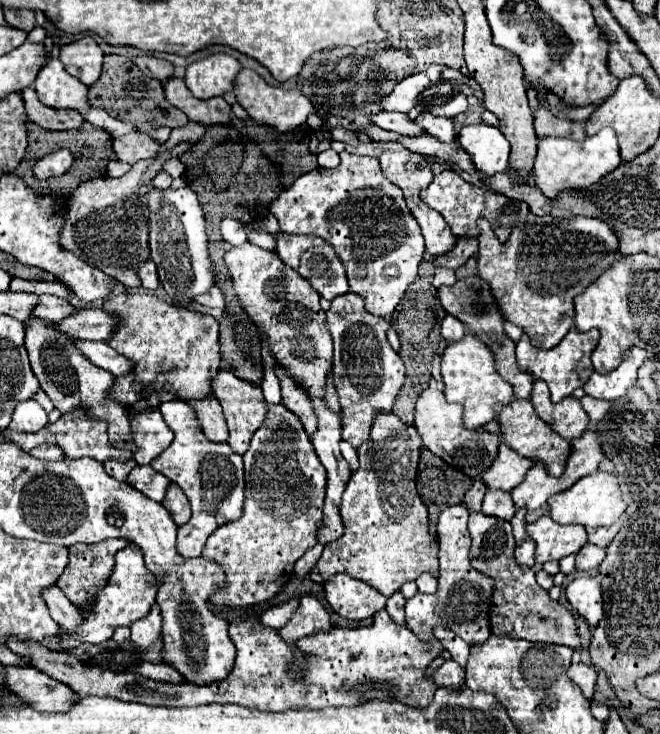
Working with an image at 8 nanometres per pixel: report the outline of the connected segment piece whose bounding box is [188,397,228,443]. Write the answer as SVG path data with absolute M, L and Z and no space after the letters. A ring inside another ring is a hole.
M206 397L204 401L188 401L188 403L196 409L198 421L210 441L214 443L228 441L228 425L216 397Z

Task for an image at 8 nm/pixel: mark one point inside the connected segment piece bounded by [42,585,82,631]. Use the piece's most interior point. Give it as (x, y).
(64, 613)

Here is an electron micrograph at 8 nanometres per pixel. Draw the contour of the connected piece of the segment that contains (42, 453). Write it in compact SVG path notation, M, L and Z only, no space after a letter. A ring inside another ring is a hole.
M40 445L40 447L32 449L30 455L36 457L36 459L46 459L46 461L60 461L60 459L64 459L62 449L56 447L56 445Z

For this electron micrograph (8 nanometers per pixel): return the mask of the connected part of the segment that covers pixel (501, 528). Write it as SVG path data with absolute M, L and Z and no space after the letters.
M470 513L468 531L472 537L470 561L476 571L490 577L494 581L494 591L490 597L490 633L492 635L508 635L516 639L526 639L532 643L556 643L568 645L574 651L580 649L580 637L576 635L576 625L572 613L562 607L558 601L548 597L534 577L530 567L516 565L512 557L514 537L512 525L508 521L496 521L492 517L484 517L482 513Z

